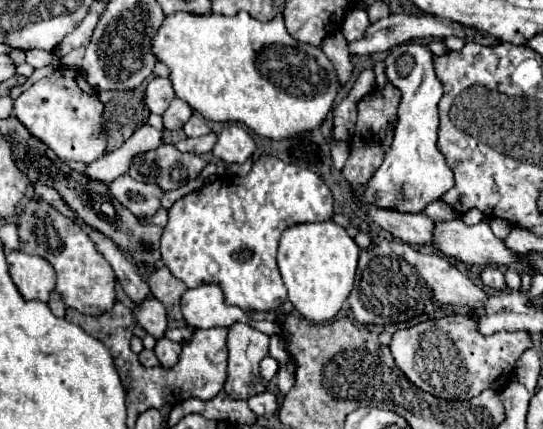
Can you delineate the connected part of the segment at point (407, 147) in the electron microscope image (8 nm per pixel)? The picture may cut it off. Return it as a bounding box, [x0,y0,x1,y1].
[366,43,454,213]

